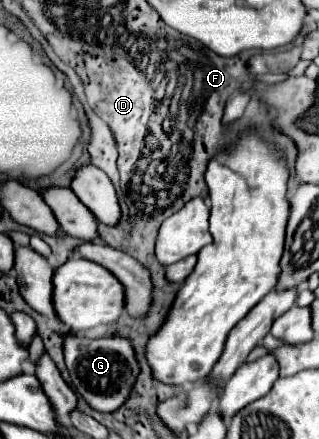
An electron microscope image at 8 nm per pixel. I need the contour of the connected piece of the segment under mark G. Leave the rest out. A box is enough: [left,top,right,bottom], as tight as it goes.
[65,335,139,413]

